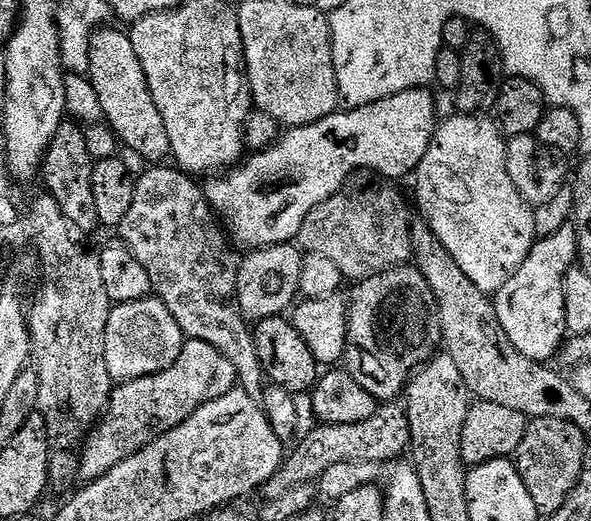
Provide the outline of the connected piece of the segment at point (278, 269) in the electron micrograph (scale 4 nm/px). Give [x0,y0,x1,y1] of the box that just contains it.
[236,243,302,321]

